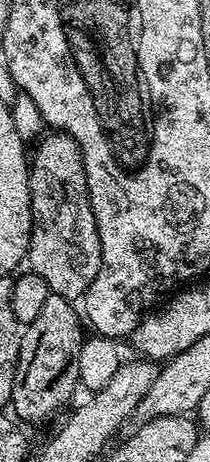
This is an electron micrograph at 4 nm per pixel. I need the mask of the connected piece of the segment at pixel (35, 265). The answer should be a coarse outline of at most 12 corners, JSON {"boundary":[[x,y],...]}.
{"boundary":[[78,143],[30,153],[26,265],[79,302],[102,265]]}

